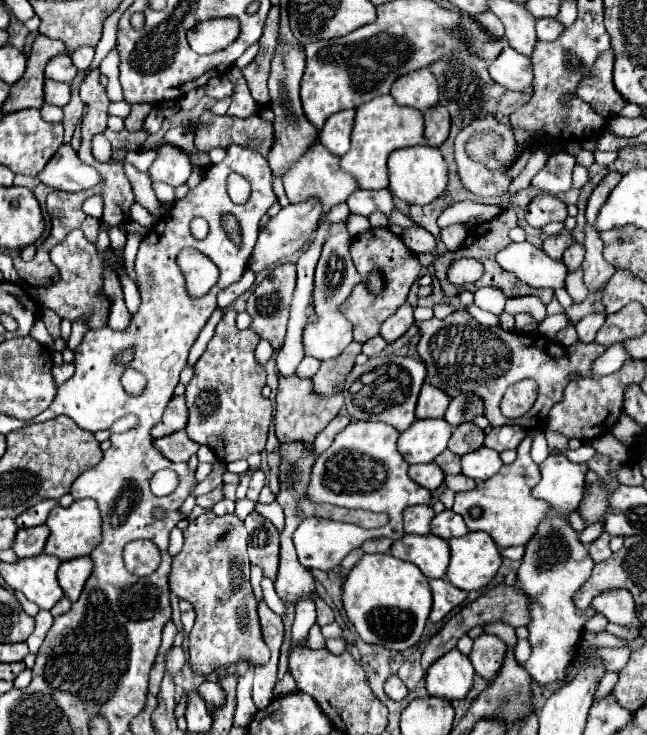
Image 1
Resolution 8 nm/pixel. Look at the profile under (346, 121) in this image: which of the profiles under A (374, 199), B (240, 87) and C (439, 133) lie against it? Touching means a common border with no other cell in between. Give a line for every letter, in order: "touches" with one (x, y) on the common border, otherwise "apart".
A: apart
B: apart
C: apart

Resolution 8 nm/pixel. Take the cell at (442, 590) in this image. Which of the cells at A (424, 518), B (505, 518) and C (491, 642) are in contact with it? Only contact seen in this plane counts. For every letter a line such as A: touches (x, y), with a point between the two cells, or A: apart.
A: apart
B: apart
C: apart

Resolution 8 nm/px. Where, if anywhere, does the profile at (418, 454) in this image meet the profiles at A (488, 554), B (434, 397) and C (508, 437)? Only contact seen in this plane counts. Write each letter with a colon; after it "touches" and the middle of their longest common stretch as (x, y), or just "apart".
A: apart
B: touches (429, 418)
C: apart

